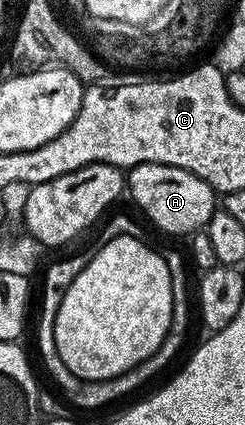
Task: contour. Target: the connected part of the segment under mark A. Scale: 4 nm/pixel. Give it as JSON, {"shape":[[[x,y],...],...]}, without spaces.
{"shape":[[[144,162],[128,171],[127,190],[133,193],[134,204],[165,234],[192,236],[204,231],[219,206],[218,195],[199,176],[154,162]]]}

